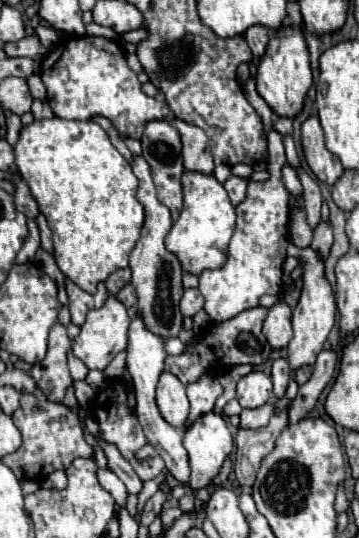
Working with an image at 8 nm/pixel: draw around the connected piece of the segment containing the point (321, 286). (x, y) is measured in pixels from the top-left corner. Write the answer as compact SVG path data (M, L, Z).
M312 247L300 249L300 265L304 269L302 273L302 295L298 299L298 305L292 313L292 325L294 325L294 337L288 343L288 363L294 369L302 365L314 365L318 353L322 351L322 345L334 327L334 315L336 315L336 301L334 301L334 291L324 275L324 259L318 251Z

